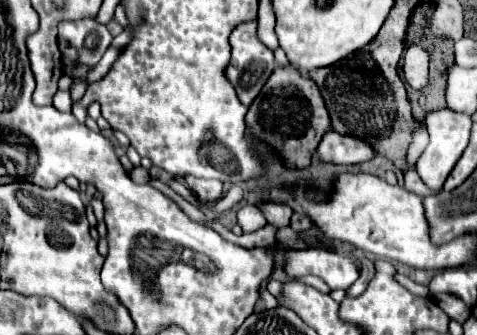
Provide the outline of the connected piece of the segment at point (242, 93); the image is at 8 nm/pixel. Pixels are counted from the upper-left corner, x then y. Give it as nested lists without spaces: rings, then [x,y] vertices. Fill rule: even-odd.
[[[246,22],[230,34],[232,60],[226,76],[232,80],[242,104],[250,106],[276,68],[274,54],[258,38],[258,22]]]

